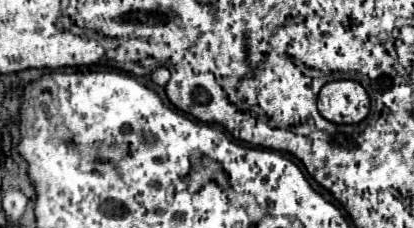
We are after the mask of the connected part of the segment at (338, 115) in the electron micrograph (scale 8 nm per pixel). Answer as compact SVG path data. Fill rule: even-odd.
M333 81L319 91L319 113L331 123L359 123L369 113L369 97L357 81Z

